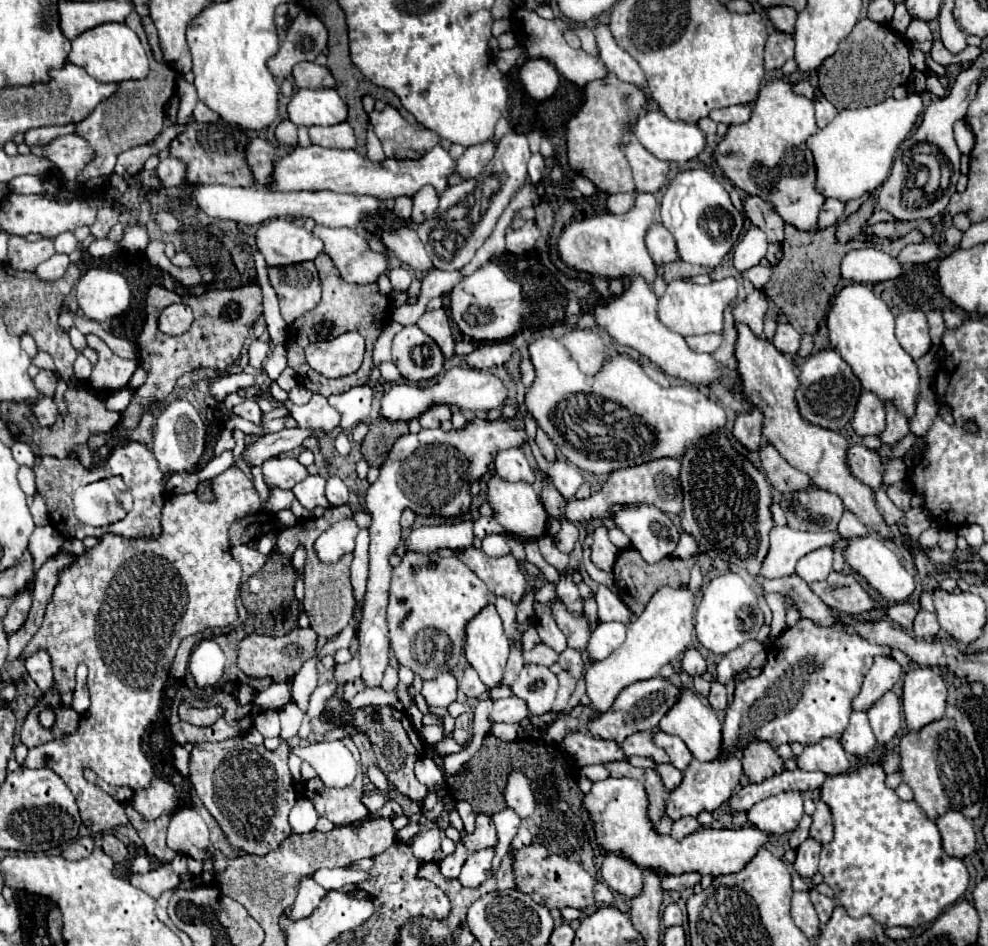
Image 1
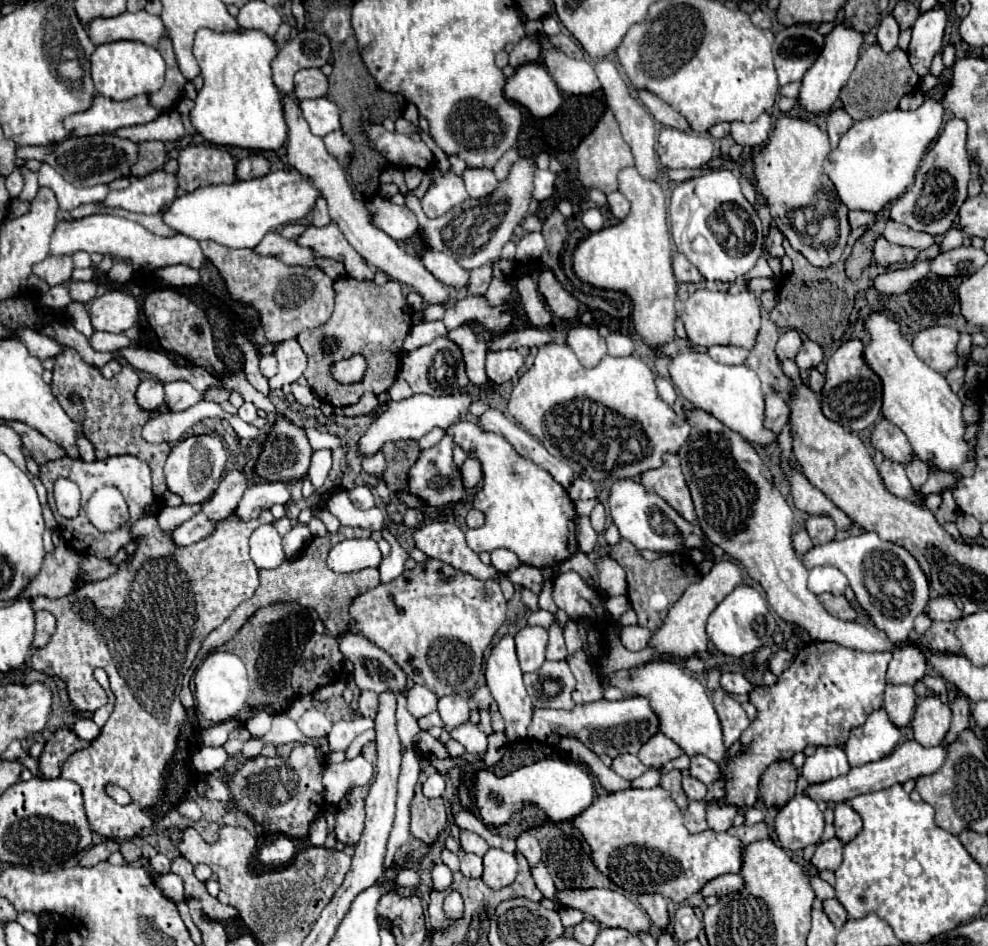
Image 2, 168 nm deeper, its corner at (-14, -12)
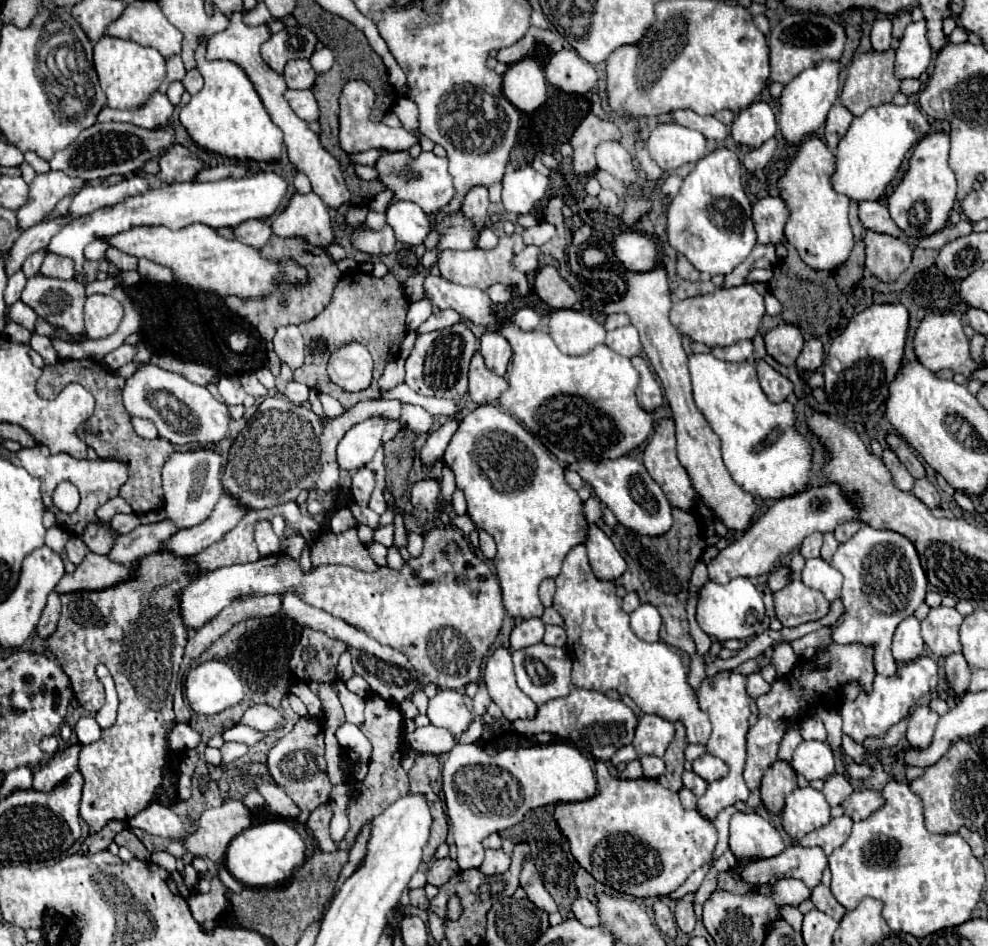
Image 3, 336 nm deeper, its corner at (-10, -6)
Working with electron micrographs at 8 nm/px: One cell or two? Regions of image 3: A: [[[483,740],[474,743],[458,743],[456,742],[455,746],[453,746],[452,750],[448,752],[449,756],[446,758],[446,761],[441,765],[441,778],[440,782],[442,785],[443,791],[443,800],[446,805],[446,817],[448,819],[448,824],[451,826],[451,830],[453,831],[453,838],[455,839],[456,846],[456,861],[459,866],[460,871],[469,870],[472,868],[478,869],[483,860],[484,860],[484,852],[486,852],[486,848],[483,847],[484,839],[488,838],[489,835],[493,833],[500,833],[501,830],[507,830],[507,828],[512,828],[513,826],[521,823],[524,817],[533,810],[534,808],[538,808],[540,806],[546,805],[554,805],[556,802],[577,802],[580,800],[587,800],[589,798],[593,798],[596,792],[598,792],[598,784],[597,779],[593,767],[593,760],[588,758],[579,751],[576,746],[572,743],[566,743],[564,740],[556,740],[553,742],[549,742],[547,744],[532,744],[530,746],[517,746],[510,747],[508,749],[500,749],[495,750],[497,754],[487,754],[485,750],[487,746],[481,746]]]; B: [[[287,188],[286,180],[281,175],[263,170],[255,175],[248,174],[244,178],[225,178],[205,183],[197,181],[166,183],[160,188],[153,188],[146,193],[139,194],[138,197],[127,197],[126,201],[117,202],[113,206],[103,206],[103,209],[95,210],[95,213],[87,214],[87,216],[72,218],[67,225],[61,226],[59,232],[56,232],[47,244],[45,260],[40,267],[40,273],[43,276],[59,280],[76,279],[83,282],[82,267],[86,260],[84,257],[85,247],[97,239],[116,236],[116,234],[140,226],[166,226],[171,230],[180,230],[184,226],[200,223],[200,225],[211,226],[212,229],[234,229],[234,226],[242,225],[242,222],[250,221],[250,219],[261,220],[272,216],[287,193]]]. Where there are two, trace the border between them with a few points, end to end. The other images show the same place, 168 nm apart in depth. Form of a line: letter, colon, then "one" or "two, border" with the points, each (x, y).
A: one
B: two, border (46, 253), (52, 252), (68, 256), (75, 264), (75, 278)

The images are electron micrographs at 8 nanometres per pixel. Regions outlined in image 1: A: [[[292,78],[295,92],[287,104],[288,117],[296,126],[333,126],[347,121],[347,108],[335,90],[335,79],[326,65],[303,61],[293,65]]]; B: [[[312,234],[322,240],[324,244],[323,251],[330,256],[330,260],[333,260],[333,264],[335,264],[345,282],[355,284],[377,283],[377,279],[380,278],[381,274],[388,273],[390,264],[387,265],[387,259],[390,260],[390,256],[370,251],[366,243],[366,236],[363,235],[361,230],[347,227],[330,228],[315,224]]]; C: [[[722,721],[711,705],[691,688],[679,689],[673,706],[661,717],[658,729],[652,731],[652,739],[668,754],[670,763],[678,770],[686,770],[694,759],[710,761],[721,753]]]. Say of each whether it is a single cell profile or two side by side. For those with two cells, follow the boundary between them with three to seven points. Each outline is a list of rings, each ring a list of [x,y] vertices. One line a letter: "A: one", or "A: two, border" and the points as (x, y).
A: two, border (334, 87), (320, 89), (296, 88)
B: one
C: two, border (658, 729), (676, 735), (685, 744), (694, 758)

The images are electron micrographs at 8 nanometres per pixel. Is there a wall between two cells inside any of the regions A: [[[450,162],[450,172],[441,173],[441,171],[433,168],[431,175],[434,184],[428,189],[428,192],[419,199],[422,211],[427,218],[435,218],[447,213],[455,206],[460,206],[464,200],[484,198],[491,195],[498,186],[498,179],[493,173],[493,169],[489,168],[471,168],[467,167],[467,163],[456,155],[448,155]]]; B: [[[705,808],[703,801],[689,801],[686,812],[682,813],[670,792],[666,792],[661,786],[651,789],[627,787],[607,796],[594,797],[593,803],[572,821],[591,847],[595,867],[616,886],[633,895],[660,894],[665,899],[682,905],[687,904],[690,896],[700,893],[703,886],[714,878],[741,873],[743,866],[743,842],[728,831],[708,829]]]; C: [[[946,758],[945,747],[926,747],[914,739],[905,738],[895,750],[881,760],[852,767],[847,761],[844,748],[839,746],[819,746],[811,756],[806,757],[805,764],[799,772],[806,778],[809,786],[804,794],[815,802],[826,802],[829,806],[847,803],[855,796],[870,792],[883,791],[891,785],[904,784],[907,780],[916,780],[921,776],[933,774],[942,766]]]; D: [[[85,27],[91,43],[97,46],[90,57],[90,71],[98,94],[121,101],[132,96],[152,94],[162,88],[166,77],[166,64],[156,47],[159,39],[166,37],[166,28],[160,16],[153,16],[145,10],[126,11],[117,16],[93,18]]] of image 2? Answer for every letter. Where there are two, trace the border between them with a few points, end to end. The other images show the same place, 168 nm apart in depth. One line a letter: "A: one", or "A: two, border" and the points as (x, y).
A: two, border (466, 166), (460, 175), (470, 198)
B: two, border (683, 813), (683, 825), (691, 833), (707, 830)
C: two, border (852, 767), (842, 775), (809, 785)
D: two, border (97, 46), (101, 43), (118, 39), (133, 39), (155, 47)

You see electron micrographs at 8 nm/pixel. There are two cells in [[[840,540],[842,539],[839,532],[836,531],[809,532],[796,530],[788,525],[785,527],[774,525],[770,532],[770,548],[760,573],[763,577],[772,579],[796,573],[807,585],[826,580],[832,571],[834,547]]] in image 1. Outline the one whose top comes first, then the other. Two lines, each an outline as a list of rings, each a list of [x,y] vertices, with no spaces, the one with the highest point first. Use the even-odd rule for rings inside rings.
[[[774,525],[770,532],[770,548],[765,557],[760,573],[767,578],[782,578],[795,573],[797,561],[803,556],[829,547],[834,549],[842,540],[839,532],[809,532]]]
[[[829,547],[819,548],[797,561],[795,573],[807,585],[812,585],[812,582],[826,580],[832,571],[833,561],[834,549]]]

